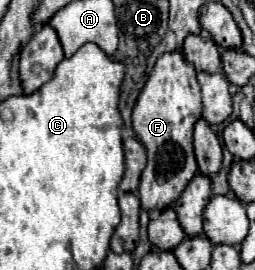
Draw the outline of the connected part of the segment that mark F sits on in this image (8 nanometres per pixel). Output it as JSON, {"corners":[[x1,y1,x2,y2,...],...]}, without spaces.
{"corners":[[182,52,162,54,156,60,156,66,142,94,138,96,138,102,132,112,132,126,134,126,136,138,146,146,146,154,148,154,148,164,140,178,140,202,144,210,150,212,154,208,166,208,170,206,170,202,176,202,180,192,196,174,198,166,196,166,194,148,192,148,192,128,200,116,202,116,202,100,200,100,200,84,196,80,196,68,188,64,188,60,184,60]]}

